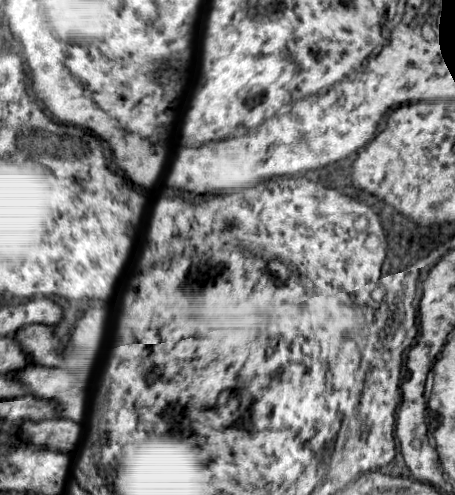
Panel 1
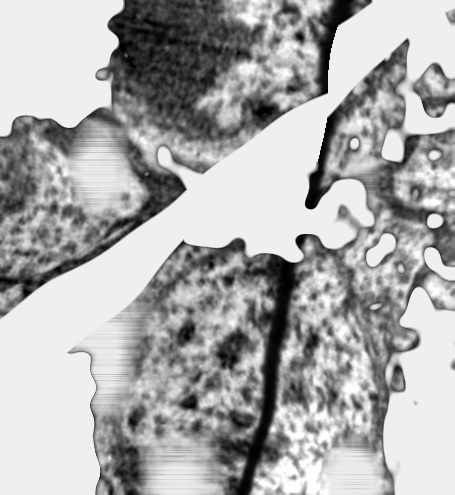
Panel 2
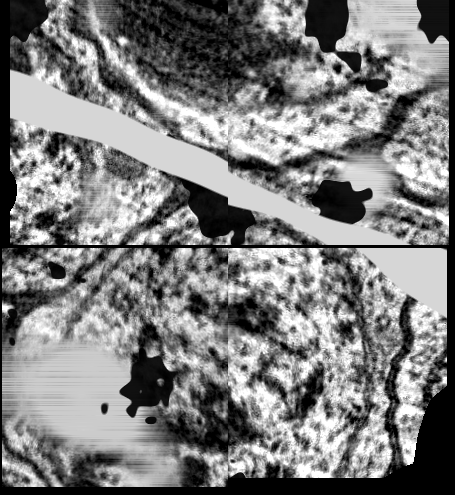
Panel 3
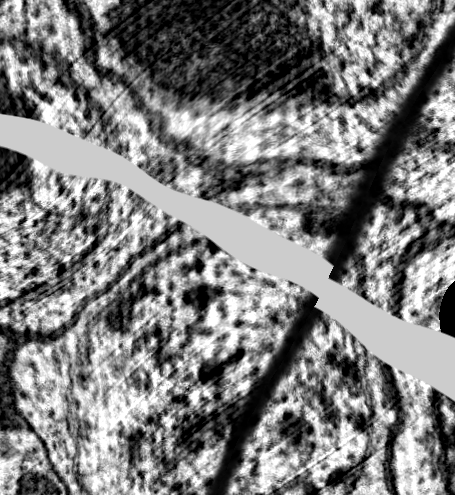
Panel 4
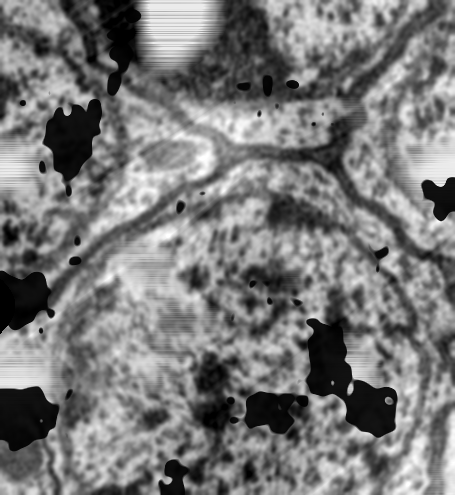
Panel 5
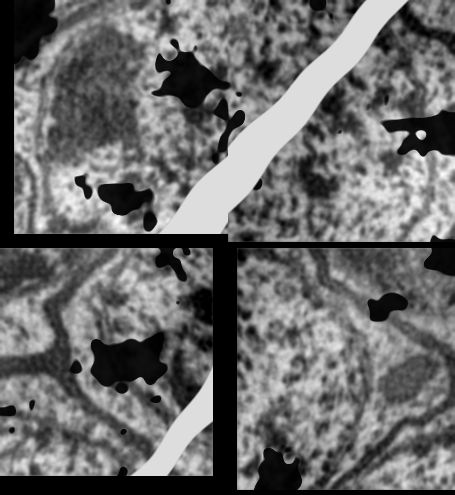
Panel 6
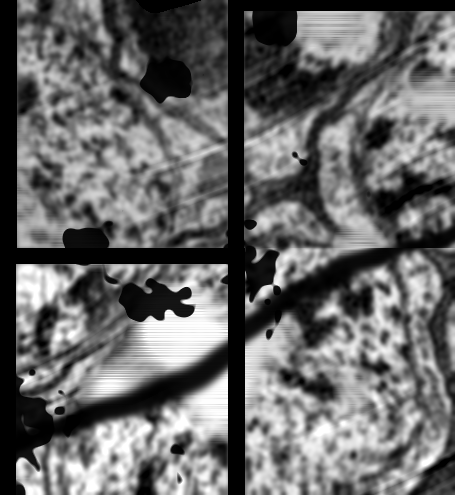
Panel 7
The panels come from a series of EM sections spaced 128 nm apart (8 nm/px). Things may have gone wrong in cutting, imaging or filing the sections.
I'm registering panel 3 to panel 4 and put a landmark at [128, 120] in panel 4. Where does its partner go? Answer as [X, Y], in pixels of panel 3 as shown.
[126, 89]

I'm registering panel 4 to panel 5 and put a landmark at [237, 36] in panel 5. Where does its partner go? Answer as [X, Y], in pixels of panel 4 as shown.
[279, 9]

